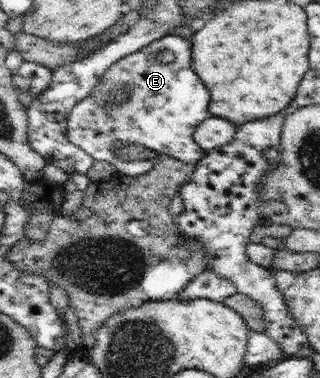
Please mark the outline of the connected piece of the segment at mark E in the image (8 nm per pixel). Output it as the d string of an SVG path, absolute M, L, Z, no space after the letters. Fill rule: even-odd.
M167 34L114 63L104 73L102 80L99 80L91 94L74 105L67 120L69 141L92 156L94 162L102 161L110 164L112 173L128 176L145 175L153 169L154 161L152 158L119 160L115 153L115 146L119 142L133 142L133 144L148 148L152 155L166 155L181 160L183 163L194 164L202 160L206 152L198 146L193 139L193 134L197 126L210 116L210 92L191 67L191 48L191 39ZM118 89L127 92L127 100L111 100L113 92Z

